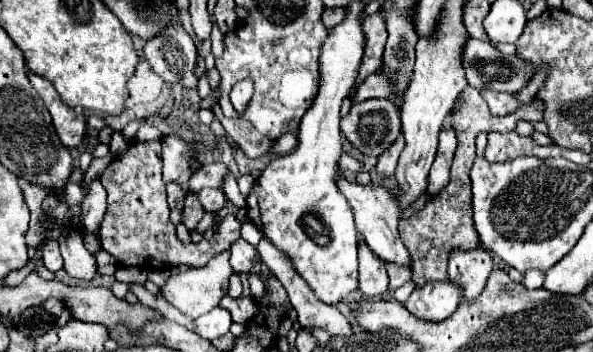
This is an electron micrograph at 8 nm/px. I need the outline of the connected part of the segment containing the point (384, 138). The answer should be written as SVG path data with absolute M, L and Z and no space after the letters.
M371 98L353 104L351 112L341 118L341 134L365 156L381 156L399 136L399 106L391 100Z

